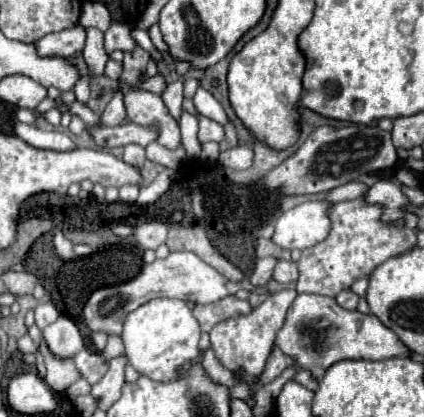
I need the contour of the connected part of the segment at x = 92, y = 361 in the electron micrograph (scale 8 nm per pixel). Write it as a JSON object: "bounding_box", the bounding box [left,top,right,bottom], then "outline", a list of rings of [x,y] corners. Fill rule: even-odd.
{"bounding_box":[73,351,107,385],"outline":[[[81,351],[73,357],[77,371],[81,373],[81,377],[85,377],[91,385],[95,385],[107,369],[107,361],[101,353],[93,353],[93,351]]]}

